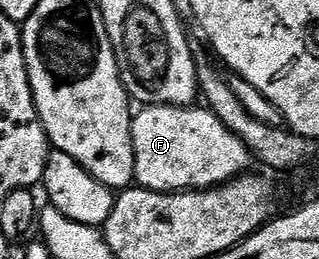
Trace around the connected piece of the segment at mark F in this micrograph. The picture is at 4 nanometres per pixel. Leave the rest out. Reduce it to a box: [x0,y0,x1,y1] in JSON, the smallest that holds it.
[132,104,253,191]

